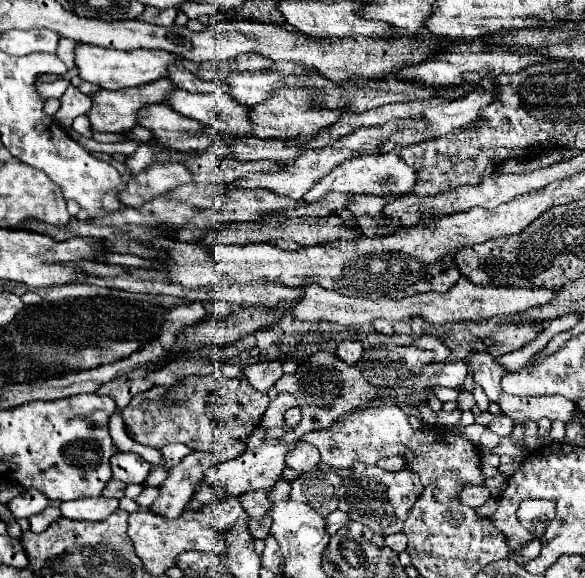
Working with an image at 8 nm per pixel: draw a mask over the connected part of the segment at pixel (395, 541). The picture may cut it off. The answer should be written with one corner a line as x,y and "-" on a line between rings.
399,532
399,534
395,534
395,536
387,536
385,542
387,542
387,546
393,548
395,552
401,552
401,550
407,548
407,540
405,540
405,534
403,534
403,532

